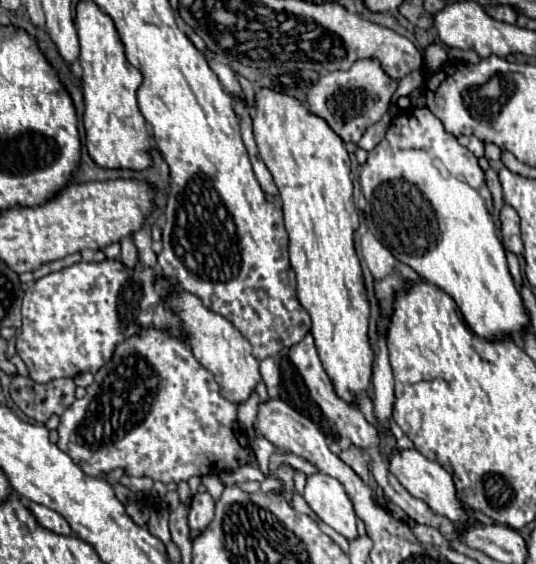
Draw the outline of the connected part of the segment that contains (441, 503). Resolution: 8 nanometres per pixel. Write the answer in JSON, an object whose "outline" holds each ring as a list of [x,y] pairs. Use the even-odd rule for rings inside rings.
{"outline":[[[397,450],[389,458],[389,472],[401,482],[401,486],[415,498],[427,502],[435,514],[447,516],[449,520],[457,520],[459,524],[467,524],[471,516],[465,512],[461,502],[457,500],[457,490],[453,484],[453,478],[449,472],[445,472],[437,462],[427,460],[421,452],[417,450]]]}

